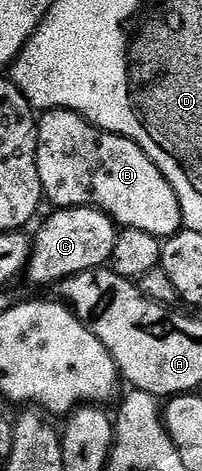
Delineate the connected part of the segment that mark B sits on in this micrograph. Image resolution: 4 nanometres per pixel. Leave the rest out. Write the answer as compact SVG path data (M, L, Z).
M45 111L39 116L36 124L36 160L38 161L38 177L42 181L42 189L44 190L44 199L52 202L53 208L61 207L96 207L100 211L105 211L111 217L113 223L120 229L142 229L142 233L150 233L154 238L161 241L167 241L176 235L184 227L184 218L182 217L182 209L178 197L174 193L174 189L170 185L170 181L166 181L166 177L158 169L158 165L154 165L154 161L150 161L148 154L144 152L140 146L134 141L130 141L121 135L115 135L109 131L104 131L100 127L95 127L89 123L87 119L83 119L78 113L73 111Z

